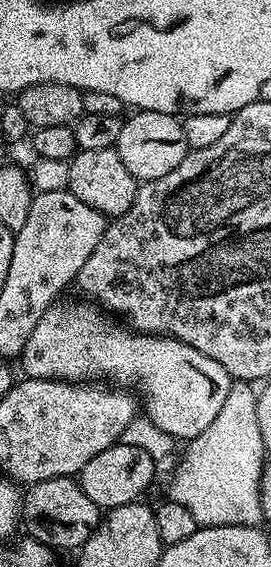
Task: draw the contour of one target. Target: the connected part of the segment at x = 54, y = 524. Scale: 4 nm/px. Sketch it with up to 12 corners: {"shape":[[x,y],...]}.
{"shape":[[79,479],[27,485],[22,528],[47,548],[79,550],[102,509]]}

